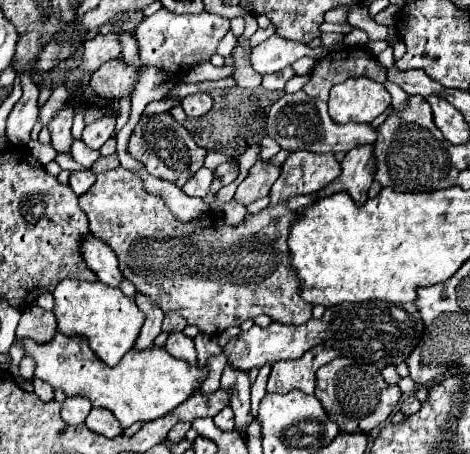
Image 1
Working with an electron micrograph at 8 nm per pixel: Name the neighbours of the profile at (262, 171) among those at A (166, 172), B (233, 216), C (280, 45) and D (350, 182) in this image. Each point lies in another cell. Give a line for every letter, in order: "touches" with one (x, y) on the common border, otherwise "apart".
A: apart
B: touches (240, 201)
C: apart
D: apart

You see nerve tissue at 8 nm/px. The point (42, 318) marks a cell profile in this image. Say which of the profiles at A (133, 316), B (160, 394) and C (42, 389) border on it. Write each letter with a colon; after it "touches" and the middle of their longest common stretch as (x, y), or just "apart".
A: touches (56, 320)
B: touches (39, 343)
C: apart

